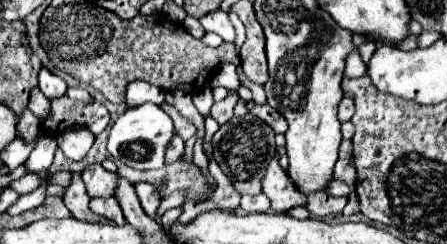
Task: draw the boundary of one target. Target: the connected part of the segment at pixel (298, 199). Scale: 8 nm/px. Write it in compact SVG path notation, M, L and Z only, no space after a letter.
M275 156L269 162L261 184L263 184L263 192L269 196L271 208L275 212L289 212L295 206L307 204L307 196L297 192L297 188L291 184L291 178L287 176L287 172L279 166L279 156Z

